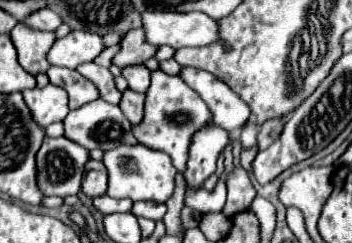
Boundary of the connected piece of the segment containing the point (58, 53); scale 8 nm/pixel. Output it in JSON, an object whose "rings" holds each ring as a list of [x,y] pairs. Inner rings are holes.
{"rings":[[[72,31],[70,35],[56,39],[54,47],[48,51],[48,63],[76,69],[82,63],[94,61],[104,49],[106,45],[98,33]],[[68,63],[78,63],[78,65],[68,65]]]}

